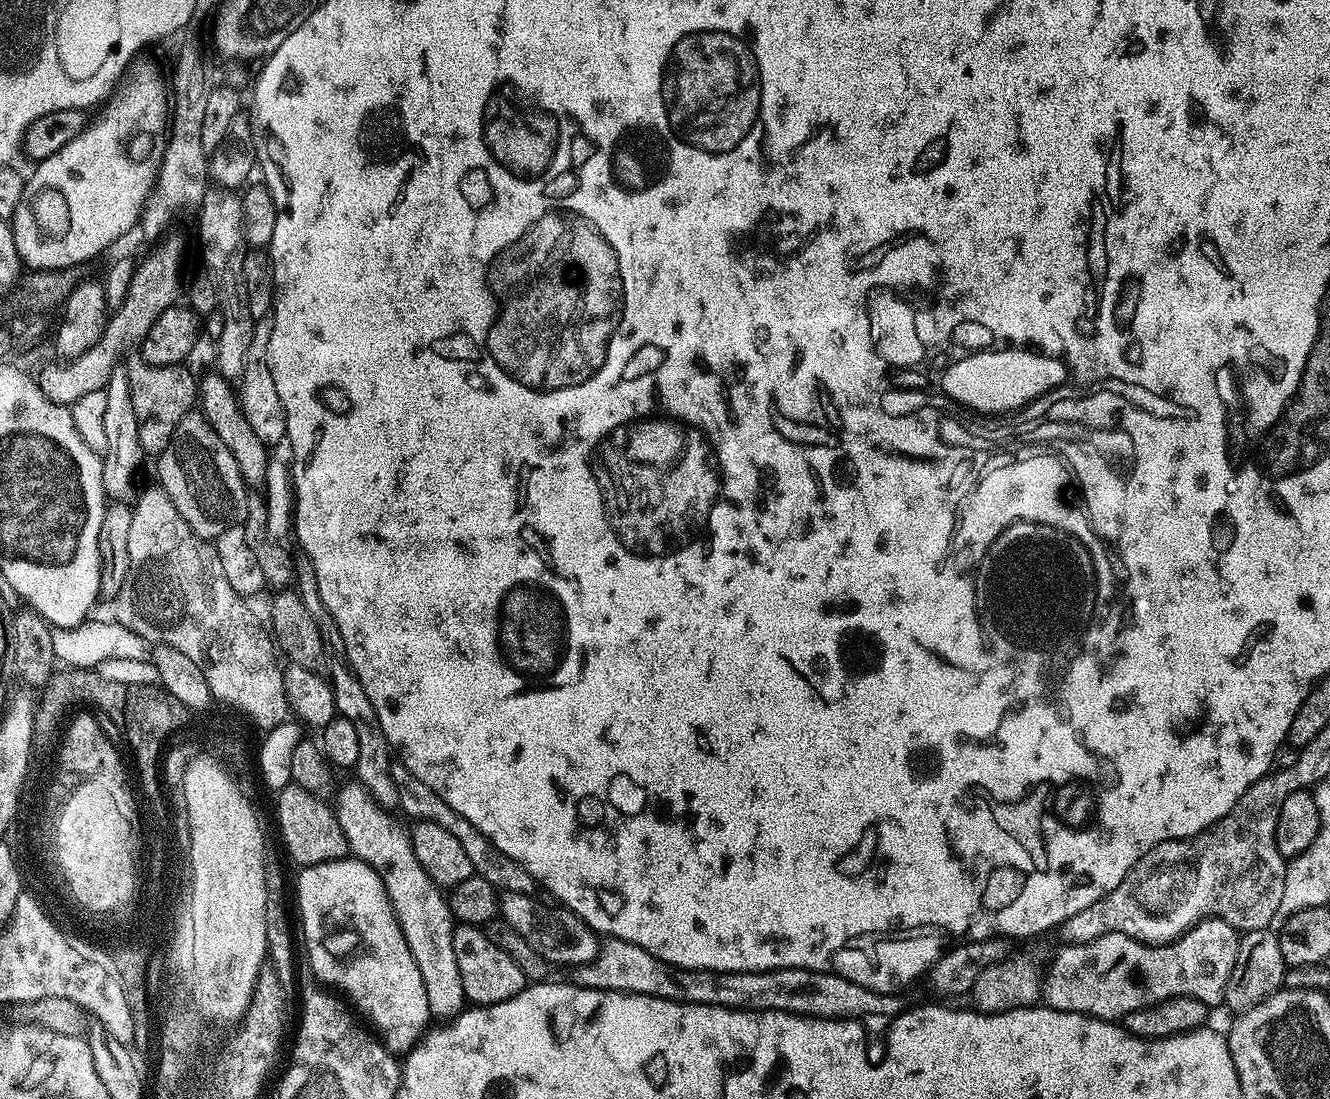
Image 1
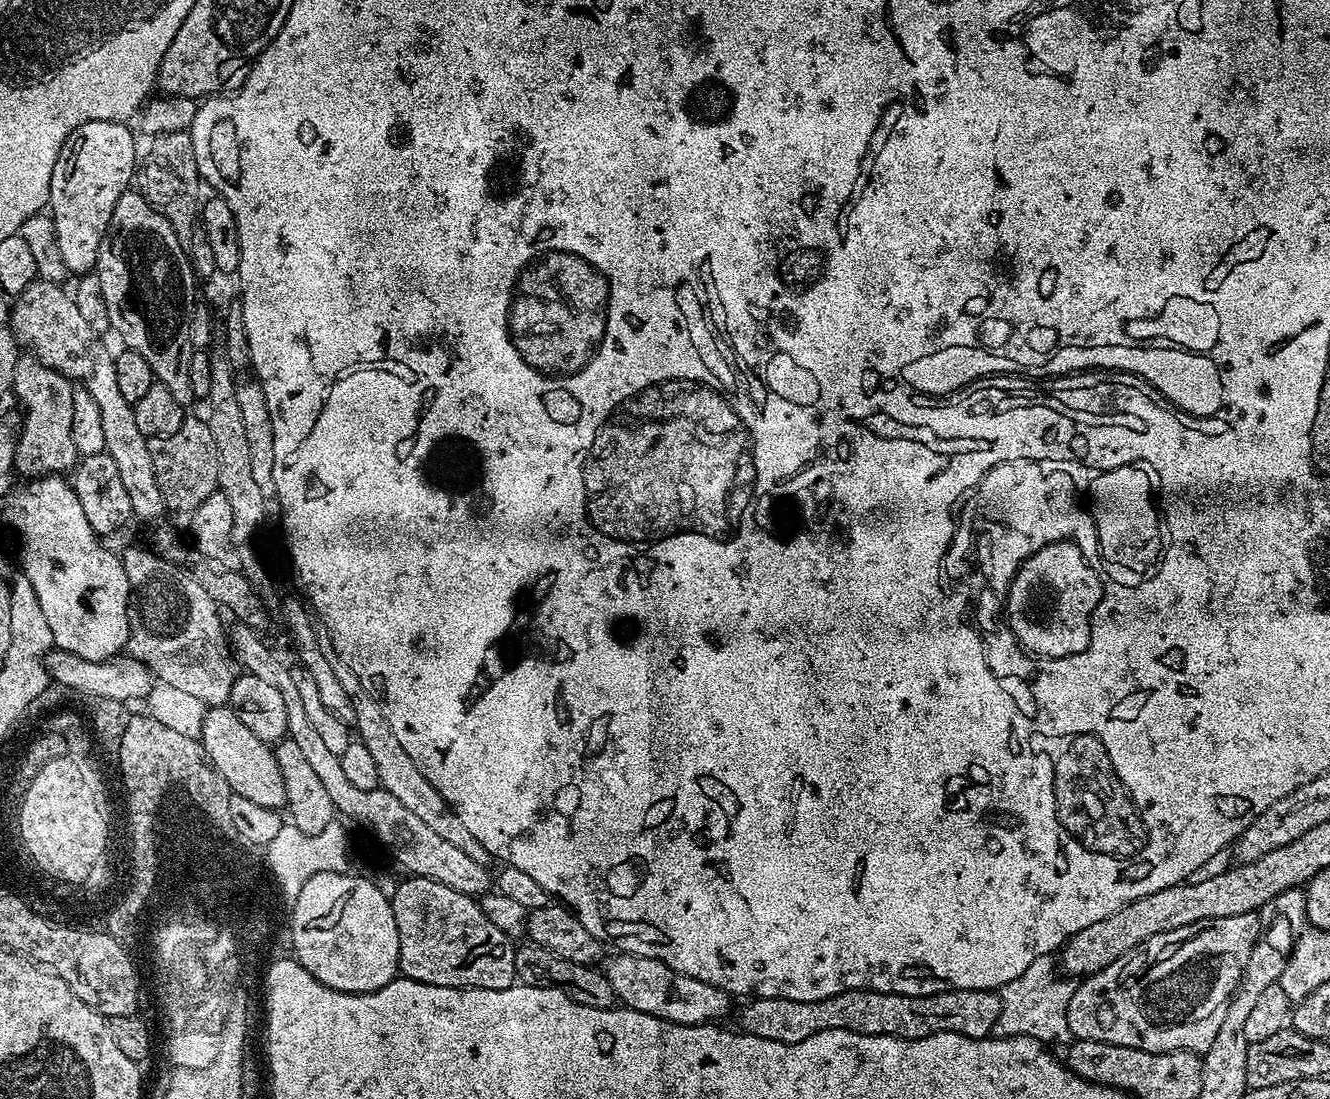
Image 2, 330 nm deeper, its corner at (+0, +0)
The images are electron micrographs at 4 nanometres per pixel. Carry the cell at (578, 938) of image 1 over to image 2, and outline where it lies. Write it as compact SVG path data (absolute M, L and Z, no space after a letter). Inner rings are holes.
M620 952L608 960L608 965L603 965L602 971L608 977L610 986L616 992L617 1001L625 1008L633 1008L642 1014L657 1016L663 1020L669 1020L675 1024L711 1024L720 1022L728 1012L729 993L720 988L710 986L698 978L690 978L681 972L675 972L670 966L666 966L660 960L635 956L633 952Z

